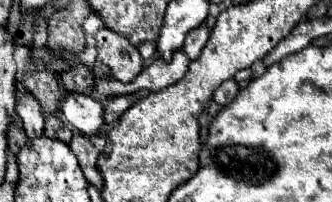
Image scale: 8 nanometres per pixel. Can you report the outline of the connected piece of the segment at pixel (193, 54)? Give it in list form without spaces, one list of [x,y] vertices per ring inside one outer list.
[[[206,25],[192,29],[192,31],[188,33],[188,37],[186,37],[184,53],[186,53],[192,61],[198,59],[198,57],[200,57],[200,51],[204,49],[204,45],[206,45],[206,41],[208,41],[208,37],[210,37],[210,29],[208,29]]]

